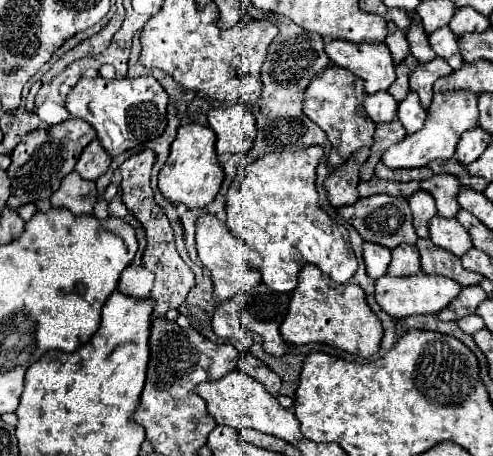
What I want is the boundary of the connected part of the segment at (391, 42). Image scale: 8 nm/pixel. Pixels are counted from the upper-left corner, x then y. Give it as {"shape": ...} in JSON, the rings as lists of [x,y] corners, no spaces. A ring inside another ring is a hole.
{"shape":[[[388,23],[388,35],[386,35],[384,43],[388,45],[388,49],[392,53],[394,65],[398,65],[406,55],[410,55],[410,45],[404,37],[404,31],[400,31],[394,23]]]}

